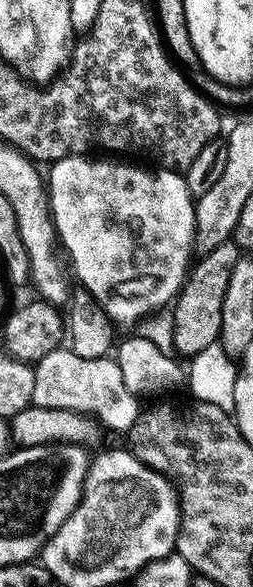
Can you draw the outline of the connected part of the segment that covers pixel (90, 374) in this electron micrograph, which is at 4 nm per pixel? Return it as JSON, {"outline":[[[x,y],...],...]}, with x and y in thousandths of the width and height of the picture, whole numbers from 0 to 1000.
{"outline":[[[237,591],[186,596],[162,613],[134,617],[138,644],[123,690],[134,695],[237,697],[312,704],[372,714],[411,733],[498,734],[526,727],[549,710],[557,690],[514,670],[478,642],[478,627],[435,606],[383,612],[328,612],[285,601],[277,593]]]}

